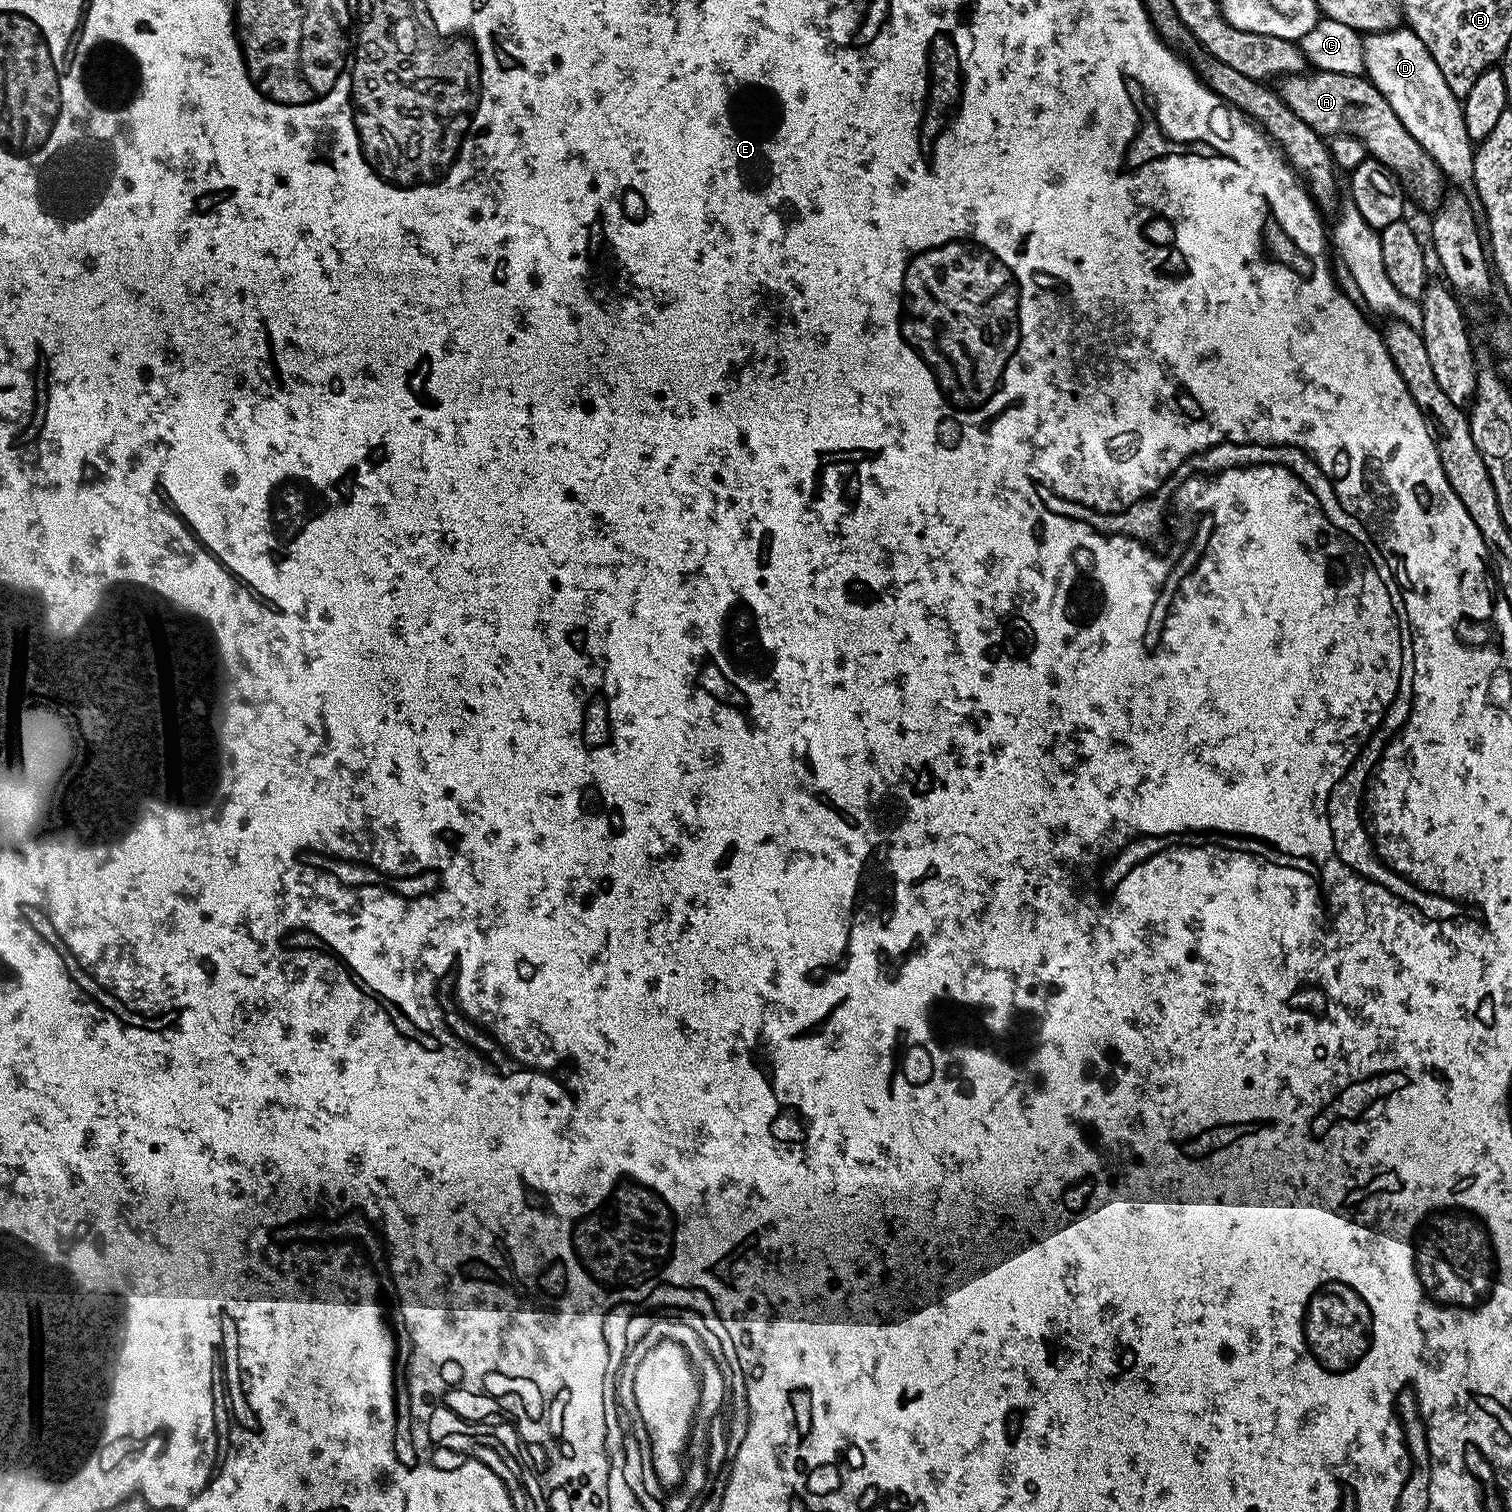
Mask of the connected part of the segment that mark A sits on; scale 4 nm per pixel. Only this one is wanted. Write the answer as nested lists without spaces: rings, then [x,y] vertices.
[[[1322,71],[1309,74],[1300,73],[1281,79],[1278,91],[1286,106],[1290,106],[1290,110],[1294,110],[1294,114],[1298,114],[1306,126],[1322,137],[1331,138],[1339,134],[1358,138],[1364,143],[1369,157],[1386,165],[1411,199],[1413,196],[1422,207],[1430,210],[1440,208],[1446,199],[1445,176],[1430,154],[1410,136],[1391,109],[1390,102],[1373,83],[1363,75]]]

